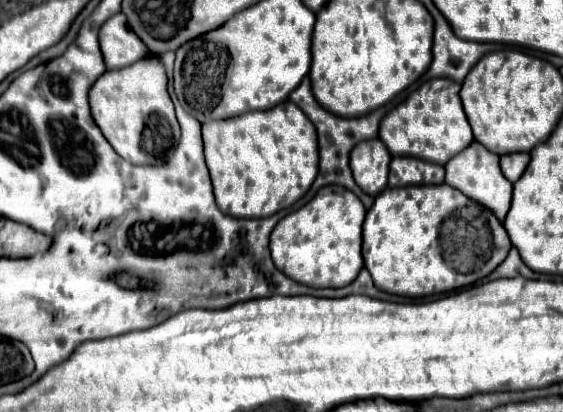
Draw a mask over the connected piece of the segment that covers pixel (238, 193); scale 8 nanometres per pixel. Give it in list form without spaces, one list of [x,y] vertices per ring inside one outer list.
[[[291,101],[267,111],[203,125],[205,159],[219,209],[231,217],[271,217],[299,201],[319,171],[317,133],[311,119]]]

